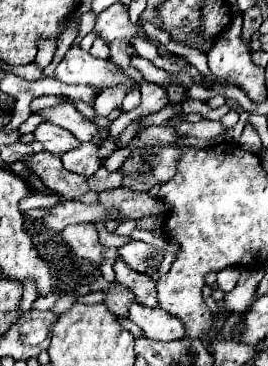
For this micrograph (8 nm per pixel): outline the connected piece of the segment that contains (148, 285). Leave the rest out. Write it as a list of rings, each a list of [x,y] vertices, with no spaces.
[[[121,257],[115,259],[115,275],[117,275],[117,281],[121,285],[127,285],[133,293],[135,293],[135,301],[145,305],[145,307],[157,307],[157,291],[155,291],[155,283],[149,275],[141,275],[137,271],[131,271],[123,261]]]

